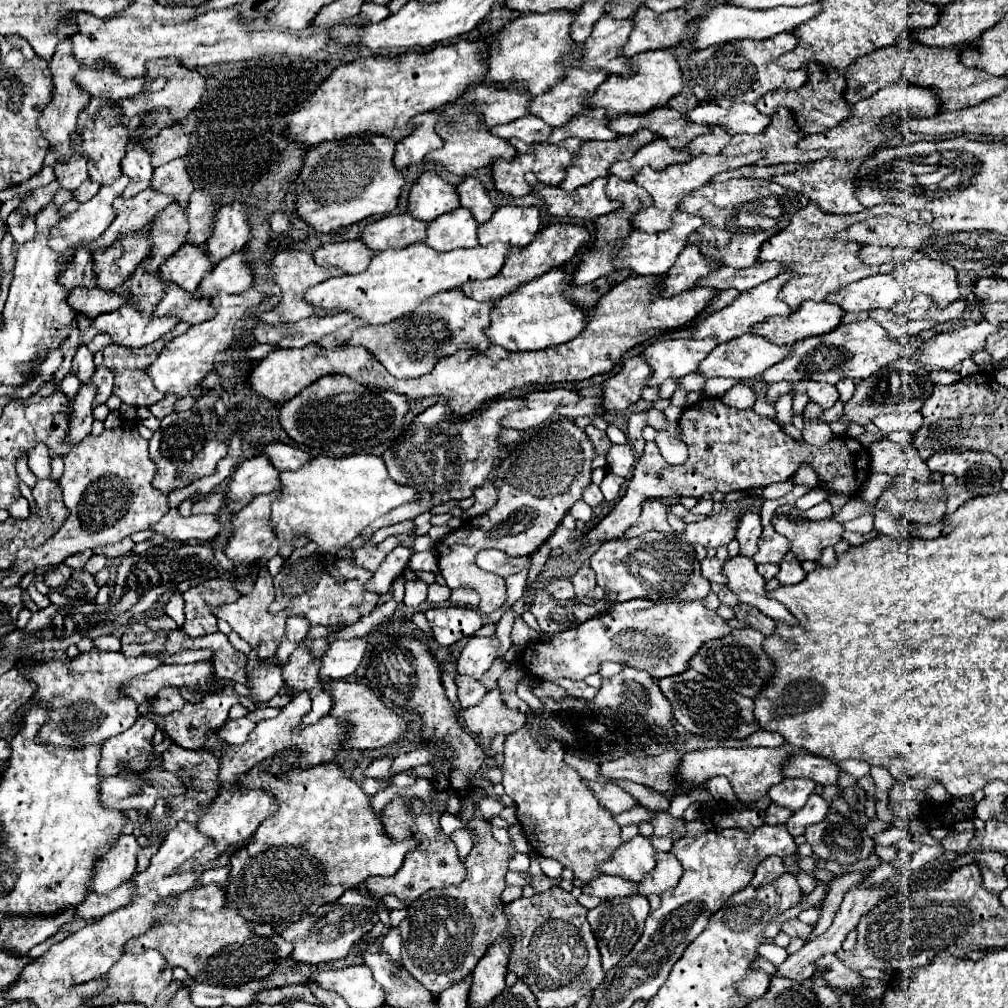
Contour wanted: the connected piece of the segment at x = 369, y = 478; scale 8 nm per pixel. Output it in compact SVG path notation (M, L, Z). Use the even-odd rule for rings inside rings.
M351 454L341 458L317 456L299 472L281 472L281 482L281 496L271 508L271 524L281 534L279 540L283 540L283 548L279 554L283 558L291 554L291 542L299 534L307 534L317 542L317 554L337 554L373 520L401 504L413 502L419 494L415 488L395 482L383 460L373 454Z

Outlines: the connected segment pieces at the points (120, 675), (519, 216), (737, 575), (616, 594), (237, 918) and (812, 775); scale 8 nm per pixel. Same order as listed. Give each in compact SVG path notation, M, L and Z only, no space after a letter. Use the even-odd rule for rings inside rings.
M95 648L69 662L47 660L39 664L39 668L35 668L35 682L39 684L35 700L53 704L47 722L39 730L39 742L77 748L79 744L95 744L127 730L139 718L139 704L123 694L123 686L135 676L159 668L159 664L155 654L127 658L121 652L101 652Z
M501 206L495 210L491 220L479 226L479 244L487 246L491 242L507 242L515 248L523 248L535 240L541 228L539 206Z
M735 556L729 562L725 562L723 566L723 574L727 576L727 586L733 594L737 594L739 602L751 604L755 606L761 614L785 622L789 626L797 626L799 620L787 612L787 608L783 604L779 604L777 600L767 598L765 592L765 580L759 576L755 562L751 558L745 556Z
M647 532L641 538L629 538L629 540L609 540L601 544L601 548L591 556L591 568L597 574L597 584L609 594L609 602L625 602L633 598L653 598L653 600L699 600L709 594L709 582L701 576L701 566L695 556L695 548L685 546L681 540L675 540L675 536L659 534L659 532Z
M209 884L191 888L187 896L179 896L179 900L175 900L175 908L179 908L179 912L175 912L167 924L155 924L151 932L129 940L127 952L143 954L145 950L155 948L165 956L169 966L185 968L191 980L223 988L235 988L251 980L267 978L279 966L275 958L277 948L271 938L255 934L253 922L245 920L239 914L237 904L231 904L227 900L225 886ZM183 904L191 904L191 912L187 912Z
M801 754L791 756L791 760L785 764L785 776L787 778L809 778L821 786L833 784L839 786L839 766L823 756L813 754Z

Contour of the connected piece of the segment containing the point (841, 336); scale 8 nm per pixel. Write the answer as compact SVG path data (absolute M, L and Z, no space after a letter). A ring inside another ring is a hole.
M871 318L863 322L853 322L853 324L841 324L829 334L813 336L801 342L793 344L795 352L787 358L781 360L779 364L767 368L763 372L763 380L767 384L781 382L781 380L817 380L817 382L827 382L827 384L837 384L843 378L851 380L865 380L879 368L903 358L907 354L905 346L889 338L889 334Z

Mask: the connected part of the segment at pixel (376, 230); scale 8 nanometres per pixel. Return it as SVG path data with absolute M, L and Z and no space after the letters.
M411 212L391 214L369 224L363 230L361 240L367 242L367 246L375 252L387 248L405 248L409 244L423 242L427 236L427 226L429 222L411 216Z

